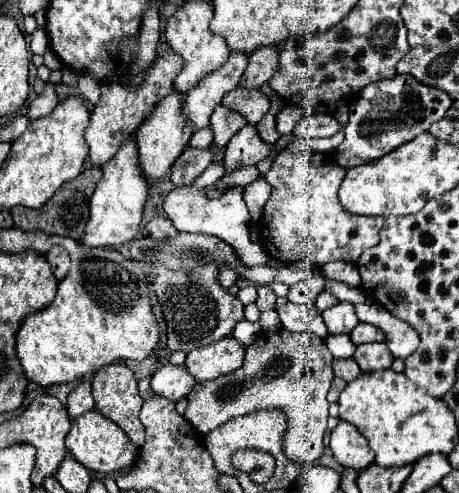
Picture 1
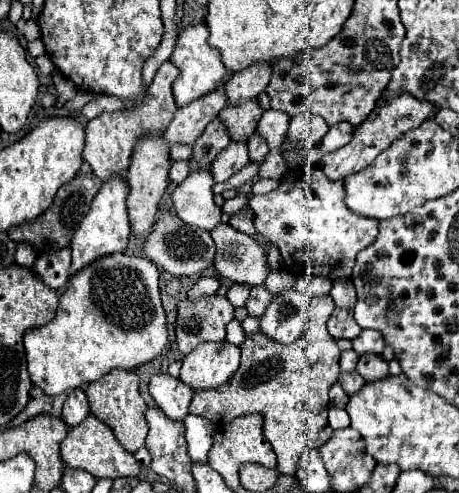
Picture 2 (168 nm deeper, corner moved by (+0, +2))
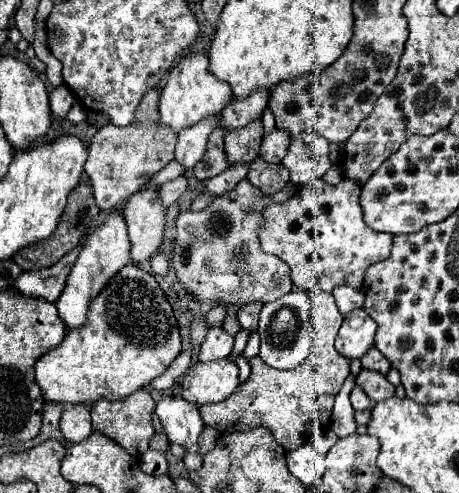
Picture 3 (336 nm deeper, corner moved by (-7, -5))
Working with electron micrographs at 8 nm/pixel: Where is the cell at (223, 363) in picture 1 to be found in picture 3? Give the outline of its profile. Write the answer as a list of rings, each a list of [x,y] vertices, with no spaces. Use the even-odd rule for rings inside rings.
[[[230,358],[194,364],[182,378],[182,396],[198,406],[226,400],[238,386],[238,366]]]

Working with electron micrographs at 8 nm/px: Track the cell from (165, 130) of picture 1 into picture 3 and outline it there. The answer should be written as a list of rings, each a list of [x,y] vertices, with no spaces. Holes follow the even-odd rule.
[[[140,188],[124,206],[124,218],[130,236],[132,262],[144,262],[156,254],[164,238],[166,208],[160,202],[158,188]]]

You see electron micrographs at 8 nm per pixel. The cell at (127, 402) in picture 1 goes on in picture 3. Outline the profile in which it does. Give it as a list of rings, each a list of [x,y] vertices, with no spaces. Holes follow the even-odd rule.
[[[142,388],[136,390],[134,394],[120,398],[120,400],[108,400],[108,398],[100,398],[98,402],[92,404],[92,424],[94,430],[106,434],[108,438],[112,438],[116,444],[120,444],[128,454],[140,458],[146,450],[148,450],[148,442],[154,434],[154,424],[152,424],[152,412],[154,412],[156,402],[152,400],[152,396]]]

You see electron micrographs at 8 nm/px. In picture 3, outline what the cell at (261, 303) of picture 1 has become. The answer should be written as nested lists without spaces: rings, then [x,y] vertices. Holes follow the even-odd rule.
[[[244,304],[238,312],[238,322],[242,328],[246,330],[256,330],[258,328],[258,318],[260,318],[260,310],[262,310],[262,304]]]

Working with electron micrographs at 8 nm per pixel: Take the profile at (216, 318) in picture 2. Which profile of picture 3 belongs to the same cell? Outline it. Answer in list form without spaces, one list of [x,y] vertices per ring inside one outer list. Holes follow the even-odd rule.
[[[212,326],[200,346],[200,360],[202,362],[210,362],[210,360],[218,360],[218,358],[226,358],[230,356],[234,348],[234,336],[228,334],[222,326]]]

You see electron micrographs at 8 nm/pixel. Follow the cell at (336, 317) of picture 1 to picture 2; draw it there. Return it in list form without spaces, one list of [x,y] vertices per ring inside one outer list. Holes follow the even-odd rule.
[[[335,311],[331,315],[329,323],[327,323],[327,329],[329,329],[329,333],[331,333],[333,339],[353,339],[353,337],[357,337],[361,333],[361,327],[353,319],[353,311],[349,311],[349,315],[347,315],[345,321],[341,321],[337,315],[339,315],[339,311]]]

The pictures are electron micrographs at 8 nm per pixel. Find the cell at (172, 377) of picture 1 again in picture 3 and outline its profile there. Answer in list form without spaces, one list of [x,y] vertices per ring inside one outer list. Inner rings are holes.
[[[162,396],[162,400],[156,404],[156,414],[168,440],[188,448],[188,454],[184,456],[186,472],[196,472],[202,464],[202,458],[196,452],[196,440],[204,428],[198,406],[182,396]]]

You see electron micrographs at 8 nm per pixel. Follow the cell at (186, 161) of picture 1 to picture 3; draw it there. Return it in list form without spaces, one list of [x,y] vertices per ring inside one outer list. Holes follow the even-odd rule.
[[[178,176],[176,180],[172,182],[166,182],[162,188],[160,188],[160,198],[162,198],[162,204],[168,208],[170,204],[174,204],[188,188],[188,180],[186,176]]]

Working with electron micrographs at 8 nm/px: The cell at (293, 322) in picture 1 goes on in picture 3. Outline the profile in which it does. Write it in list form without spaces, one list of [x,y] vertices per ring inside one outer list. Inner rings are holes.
[[[294,290],[282,298],[264,304],[260,312],[260,358],[278,370],[296,368],[312,350],[312,328],[310,328],[310,294],[304,290]]]

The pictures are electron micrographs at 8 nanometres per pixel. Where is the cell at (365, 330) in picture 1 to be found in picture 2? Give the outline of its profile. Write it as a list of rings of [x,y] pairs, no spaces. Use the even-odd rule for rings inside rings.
[[[363,329],[361,335],[357,339],[353,339],[353,349],[359,353],[359,355],[365,355],[365,353],[375,353],[379,355],[385,347],[385,341],[381,337],[379,331],[373,331],[373,329]]]

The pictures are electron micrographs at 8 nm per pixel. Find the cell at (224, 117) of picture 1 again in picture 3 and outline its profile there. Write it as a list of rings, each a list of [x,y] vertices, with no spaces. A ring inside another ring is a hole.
[[[216,128],[210,138],[208,138],[208,148],[206,148],[206,154],[204,158],[194,166],[194,176],[198,180],[210,180],[214,176],[218,176],[220,172],[224,172],[230,162],[226,158],[226,152],[224,152],[224,130],[222,128]]]

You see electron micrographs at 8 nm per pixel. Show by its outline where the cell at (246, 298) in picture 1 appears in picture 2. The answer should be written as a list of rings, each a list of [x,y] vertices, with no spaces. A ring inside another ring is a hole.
[[[231,285],[225,297],[229,299],[229,303],[233,307],[243,307],[245,301],[247,301],[247,297],[249,297],[249,291],[251,291],[249,285]]]

